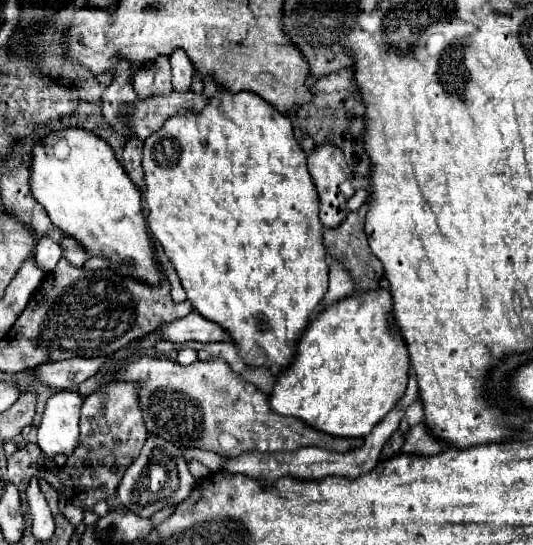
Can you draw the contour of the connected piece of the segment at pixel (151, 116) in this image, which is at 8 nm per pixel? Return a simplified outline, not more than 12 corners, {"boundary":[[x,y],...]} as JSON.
{"boundary":[[127,62],[103,92],[103,116],[123,138],[141,140],[171,116],[207,104],[177,92],[139,100]]}

